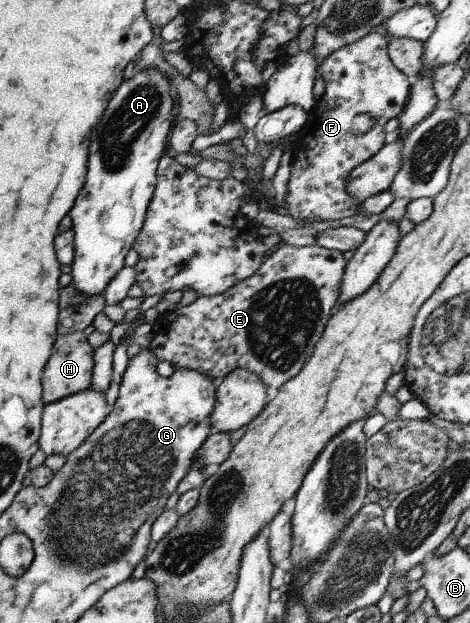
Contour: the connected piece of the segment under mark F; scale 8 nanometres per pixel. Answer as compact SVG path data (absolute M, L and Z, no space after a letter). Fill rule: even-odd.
M371 32L331 53L318 68L325 90L323 95L316 97L315 106L309 111L306 127L292 143L292 165L283 190L283 210L294 219L341 220L360 213L361 203L355 200L346 188L349 175L360 164L371 160L386 145L389 137L385 134L385 124L405 110L412 91L408 76L391 62L388 43L387 37ZM357 115L367 115L375 120L366 133L356 134L352 131Z

